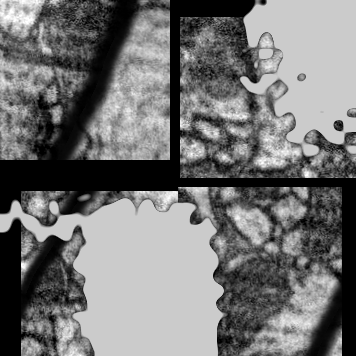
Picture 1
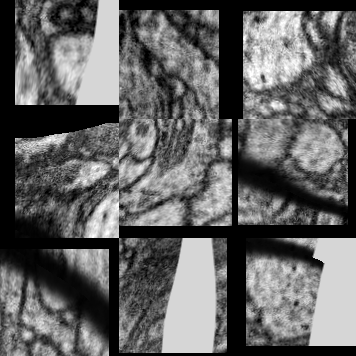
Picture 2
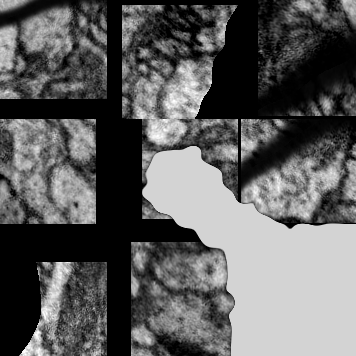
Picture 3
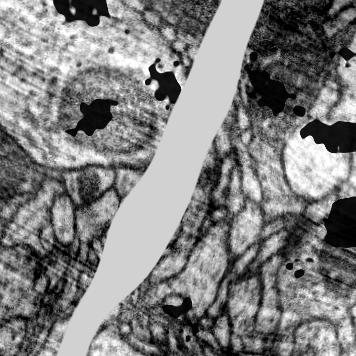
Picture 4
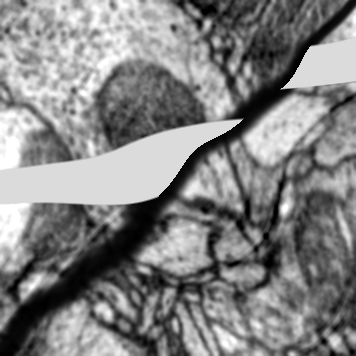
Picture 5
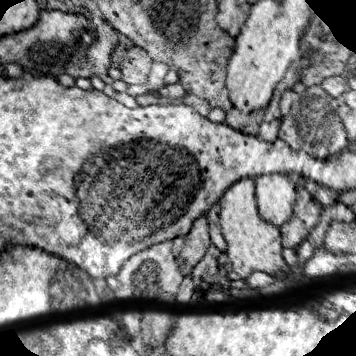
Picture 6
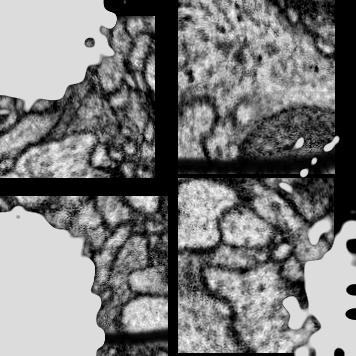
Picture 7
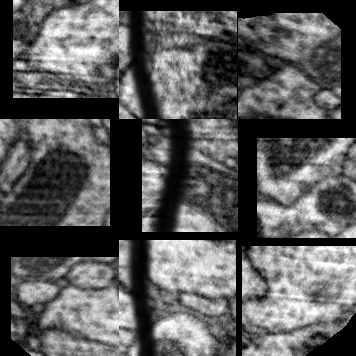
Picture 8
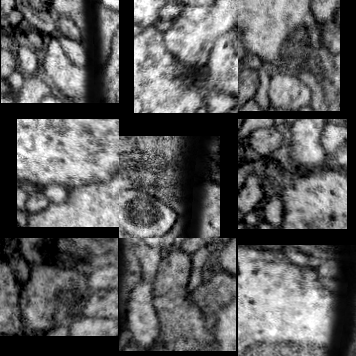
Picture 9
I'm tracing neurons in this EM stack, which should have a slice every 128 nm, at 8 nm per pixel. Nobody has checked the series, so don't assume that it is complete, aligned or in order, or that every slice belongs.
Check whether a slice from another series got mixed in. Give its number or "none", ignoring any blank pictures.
8

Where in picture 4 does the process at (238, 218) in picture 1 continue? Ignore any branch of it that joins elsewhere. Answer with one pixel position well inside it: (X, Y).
(63, 215)

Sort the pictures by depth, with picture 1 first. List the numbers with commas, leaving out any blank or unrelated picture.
1, 2, 3, 4, 5, 6, 7, 9

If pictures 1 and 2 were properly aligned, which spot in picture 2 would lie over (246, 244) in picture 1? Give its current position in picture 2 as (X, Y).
(64, 94)

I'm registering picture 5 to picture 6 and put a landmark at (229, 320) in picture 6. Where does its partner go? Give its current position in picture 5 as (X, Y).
(94, 326)

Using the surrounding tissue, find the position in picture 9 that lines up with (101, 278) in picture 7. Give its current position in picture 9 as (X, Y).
(138, 298)

